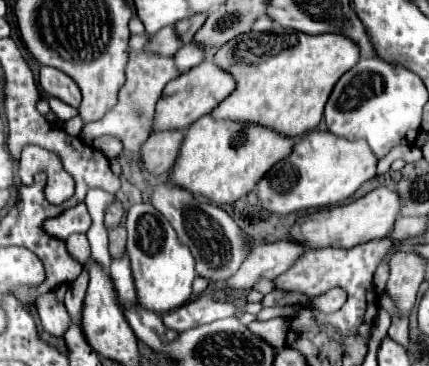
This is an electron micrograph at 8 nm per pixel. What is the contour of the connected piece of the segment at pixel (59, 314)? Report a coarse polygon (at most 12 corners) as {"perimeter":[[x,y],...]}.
{"perimeter":[[54,293],[36,301],[44,331],[64,337],[72,319]]}

